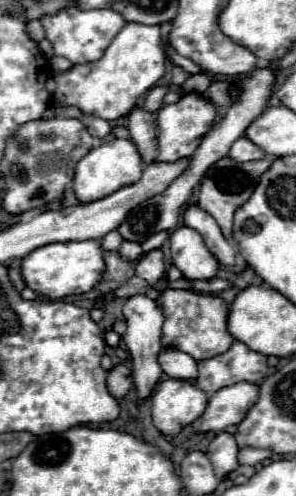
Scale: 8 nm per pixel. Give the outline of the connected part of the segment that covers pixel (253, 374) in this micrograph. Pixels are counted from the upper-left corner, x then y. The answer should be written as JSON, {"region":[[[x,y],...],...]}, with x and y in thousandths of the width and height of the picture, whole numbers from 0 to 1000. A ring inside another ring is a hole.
{"region":[[[794,688],[760,712],[666,728],[666,748],[672,756],[659,764],[659,776],[713,796],[814,768],[861,776],[882,772],[902,756],[902,720],[861,712],[828,692]]]}

